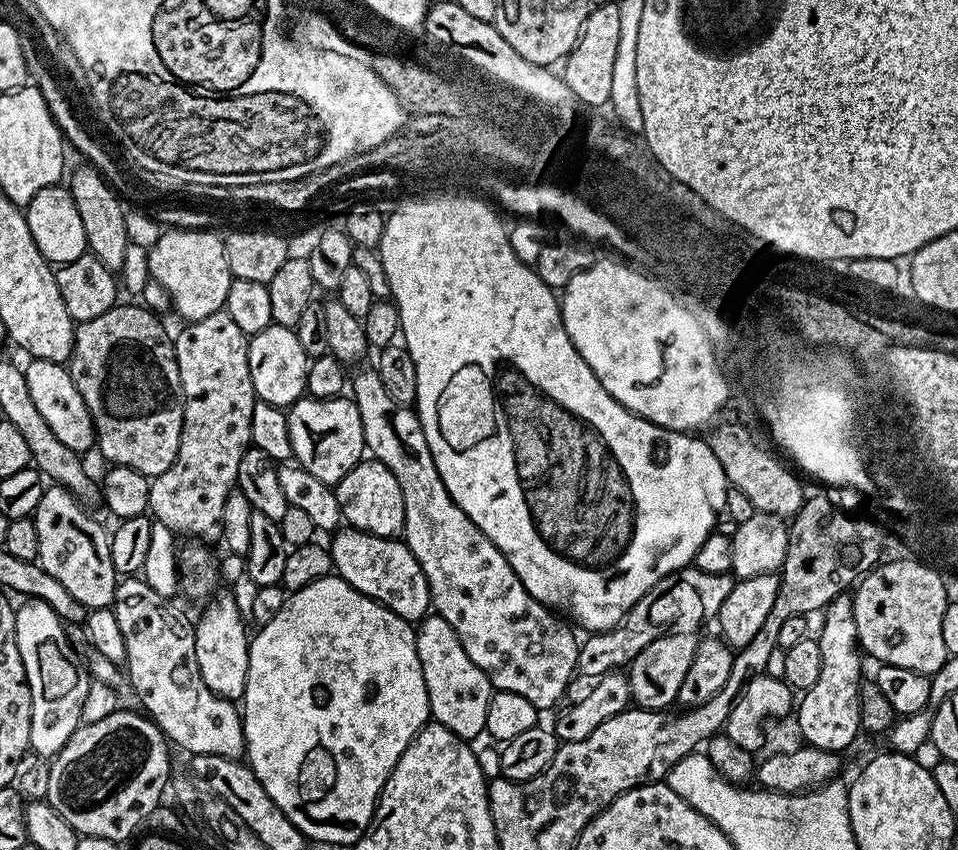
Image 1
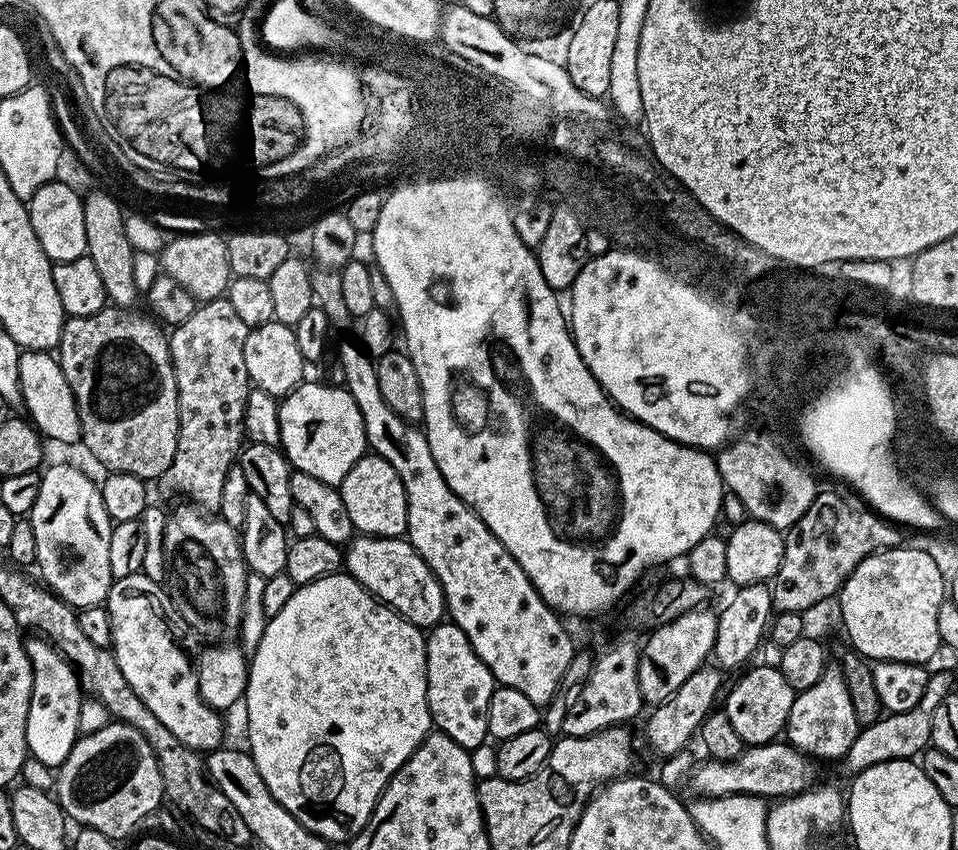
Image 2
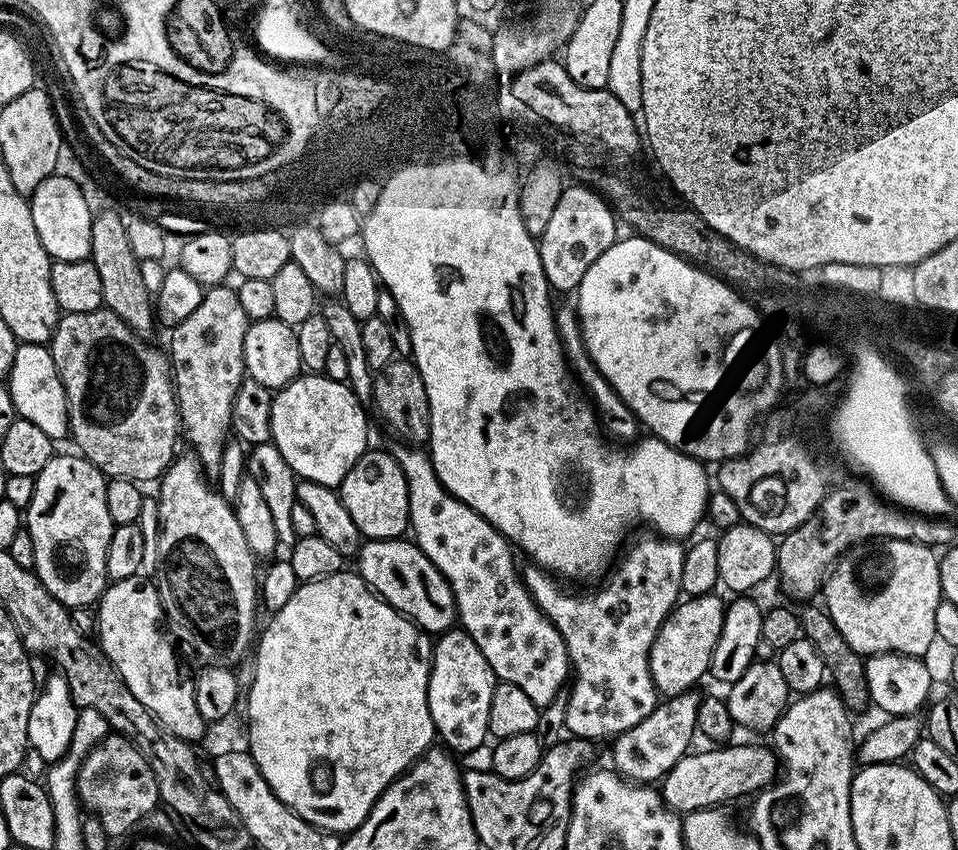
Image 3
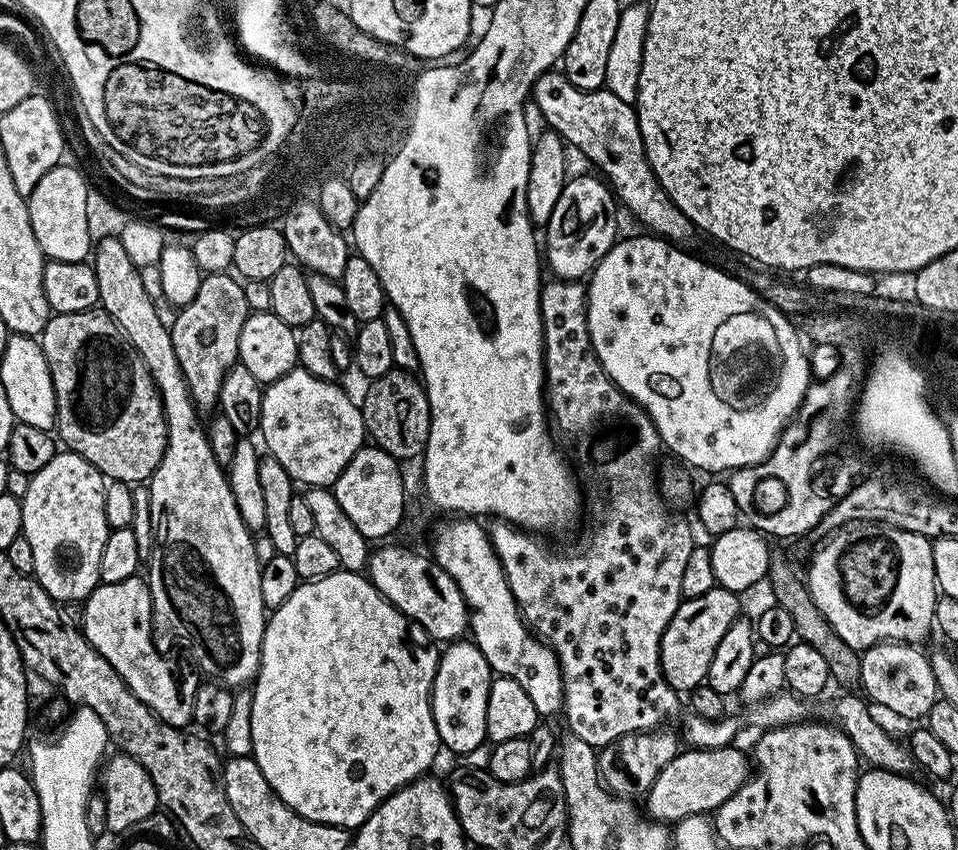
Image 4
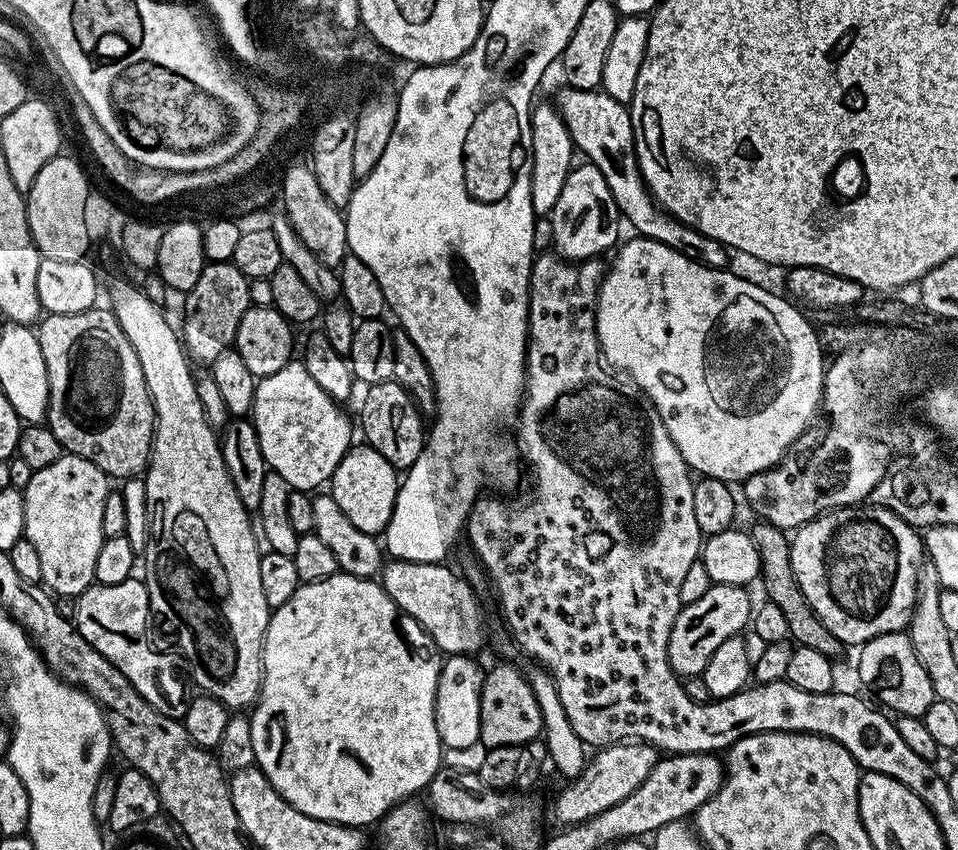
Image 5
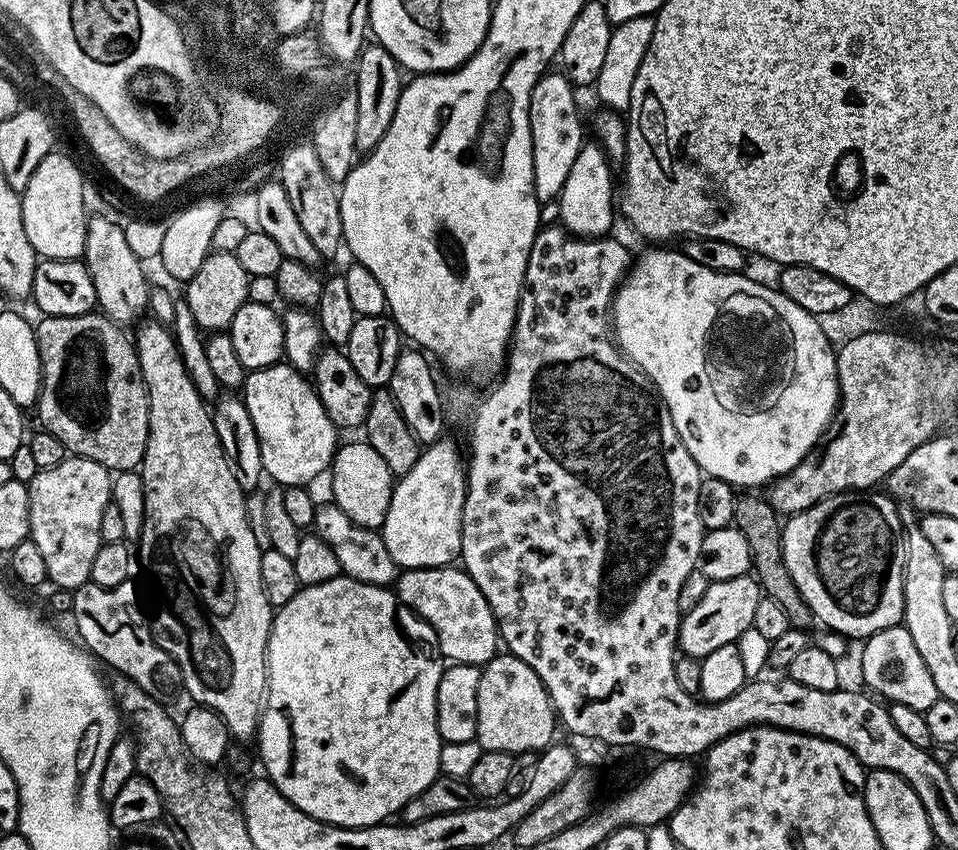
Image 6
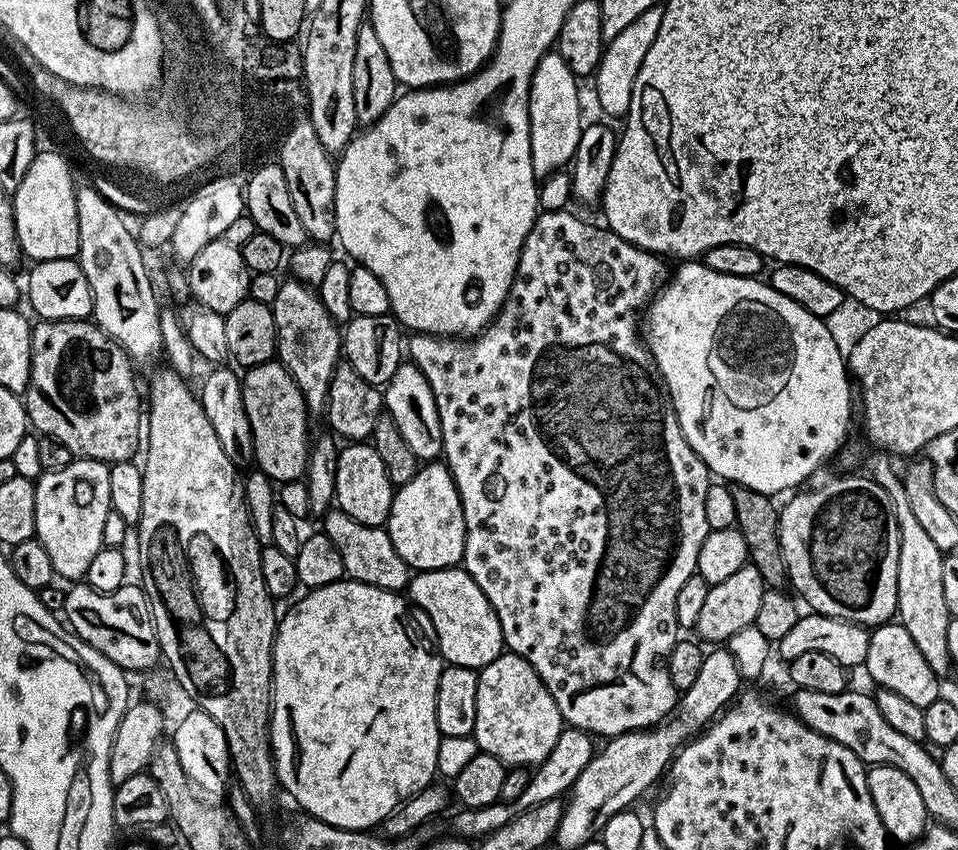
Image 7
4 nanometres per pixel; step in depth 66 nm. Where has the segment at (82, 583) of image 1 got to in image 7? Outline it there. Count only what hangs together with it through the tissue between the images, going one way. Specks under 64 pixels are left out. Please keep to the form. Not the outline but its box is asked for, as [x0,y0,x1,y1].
[35,459,113,582]

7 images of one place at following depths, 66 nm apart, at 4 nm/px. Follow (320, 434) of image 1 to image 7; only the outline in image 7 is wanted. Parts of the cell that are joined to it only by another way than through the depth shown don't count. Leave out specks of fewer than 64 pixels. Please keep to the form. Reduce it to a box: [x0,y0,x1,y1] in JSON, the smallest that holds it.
[243,362,310,482]

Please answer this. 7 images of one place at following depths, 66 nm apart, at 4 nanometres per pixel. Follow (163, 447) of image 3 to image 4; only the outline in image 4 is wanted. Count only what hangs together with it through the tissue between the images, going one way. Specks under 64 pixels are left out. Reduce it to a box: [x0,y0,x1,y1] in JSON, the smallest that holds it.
[38,306,168,486]

